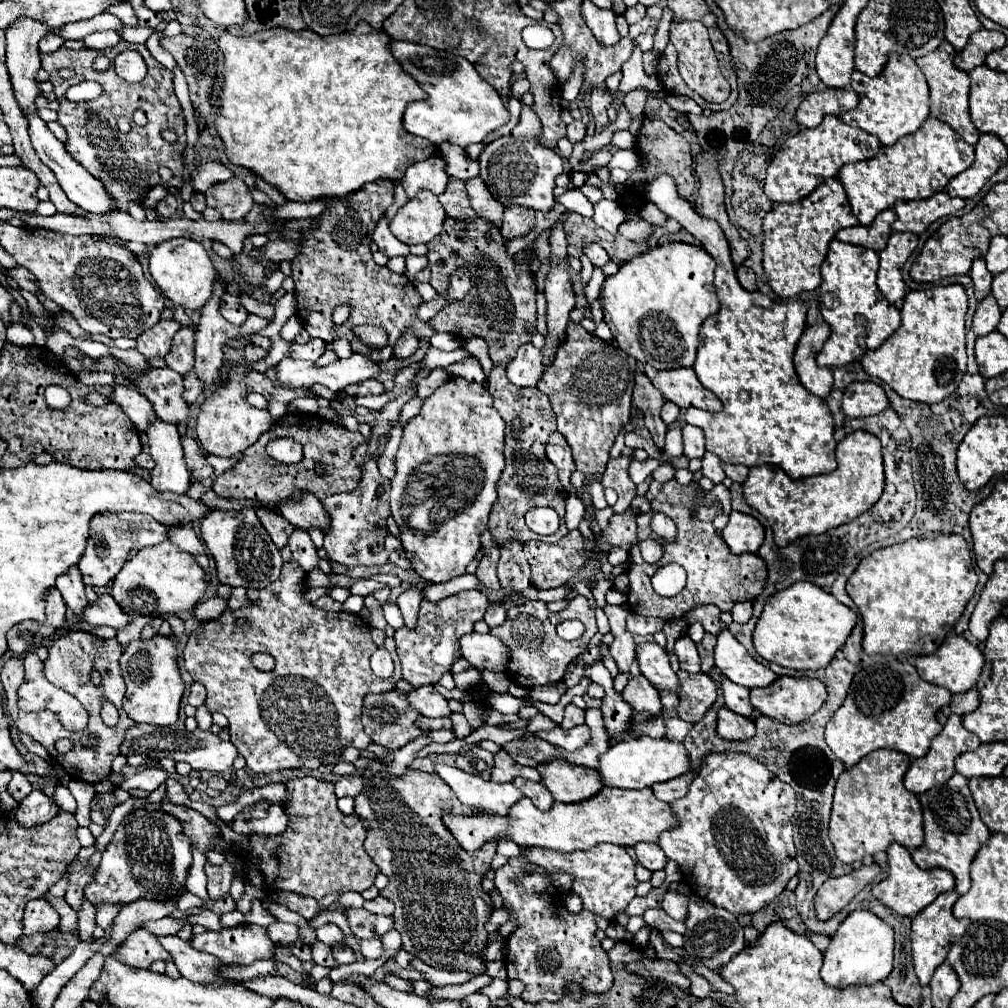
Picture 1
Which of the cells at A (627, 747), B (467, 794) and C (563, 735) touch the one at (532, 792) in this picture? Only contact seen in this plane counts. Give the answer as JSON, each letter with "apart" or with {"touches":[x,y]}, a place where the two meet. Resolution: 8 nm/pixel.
{"A":"apart","B":{"touches":[517,788]},"C":"apart"}

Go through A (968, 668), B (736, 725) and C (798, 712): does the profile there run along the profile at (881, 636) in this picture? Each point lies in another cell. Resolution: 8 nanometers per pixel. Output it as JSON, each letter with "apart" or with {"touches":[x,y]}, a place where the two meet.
{"A":{"touches":[935,650]},"B":"apart","C":"apart"}

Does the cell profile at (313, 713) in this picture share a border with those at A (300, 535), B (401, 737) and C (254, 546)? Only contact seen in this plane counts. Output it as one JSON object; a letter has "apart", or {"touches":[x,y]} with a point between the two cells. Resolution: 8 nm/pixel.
{"A":{"touches":[299,565]},"B":{"touches":[361,711]},"C":{"touches":[267,584]}}

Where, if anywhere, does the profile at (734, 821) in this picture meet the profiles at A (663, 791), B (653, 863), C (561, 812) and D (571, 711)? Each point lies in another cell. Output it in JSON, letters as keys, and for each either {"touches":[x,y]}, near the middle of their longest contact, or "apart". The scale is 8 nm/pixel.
{"A":{"touches":[685,794]},"B":{"touches":[662,851]},"C":{"touches":[671,826]},"D":"apart"}

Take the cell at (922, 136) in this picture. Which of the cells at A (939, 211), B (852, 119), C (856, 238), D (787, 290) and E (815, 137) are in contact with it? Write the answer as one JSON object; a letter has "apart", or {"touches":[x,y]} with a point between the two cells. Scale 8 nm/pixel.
{"A":{"touches":[917,199]},"B":{"touches":[908,135]},"C":{"touches":[875,218]},"D":{"touches":[848,199]},"E":{"touches":[858,161]}}

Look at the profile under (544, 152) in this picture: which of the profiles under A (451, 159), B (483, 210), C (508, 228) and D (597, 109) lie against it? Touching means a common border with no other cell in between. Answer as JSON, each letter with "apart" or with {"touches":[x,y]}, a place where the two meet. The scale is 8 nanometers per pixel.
{"A":{"touches":[479,167]},"B":{"touches":[491,192]},"C":{"touches":[522,205]},"D":"apart"}

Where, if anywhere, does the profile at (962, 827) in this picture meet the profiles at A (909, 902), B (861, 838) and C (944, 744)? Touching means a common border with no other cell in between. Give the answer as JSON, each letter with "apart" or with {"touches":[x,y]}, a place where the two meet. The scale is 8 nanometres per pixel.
{"A":{"touches":[934,868]},"B":{"touches":[922,824]},"C":{"touches":[937,786]}}

